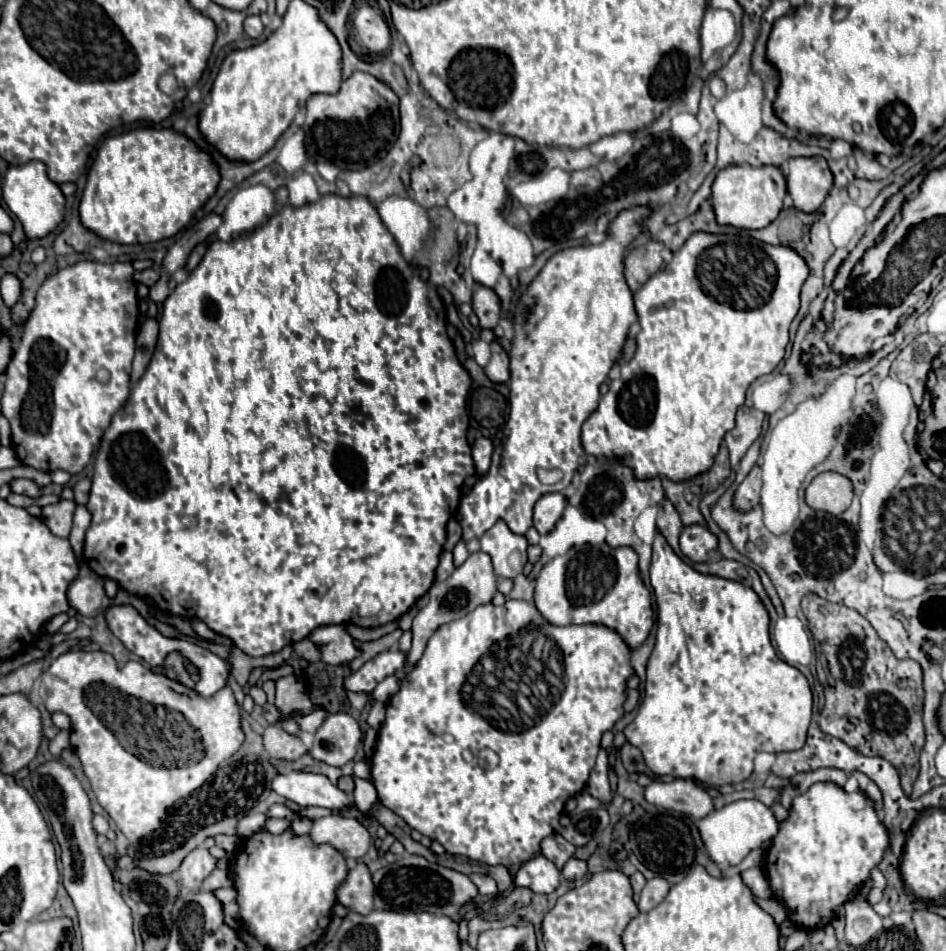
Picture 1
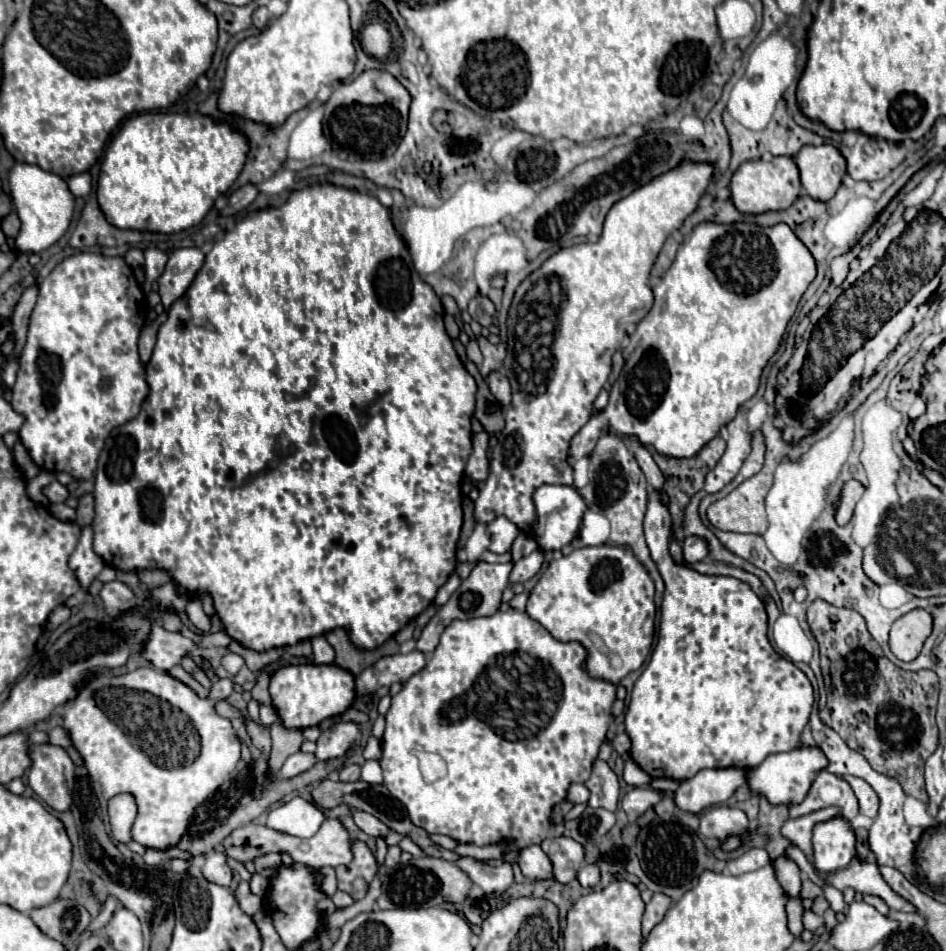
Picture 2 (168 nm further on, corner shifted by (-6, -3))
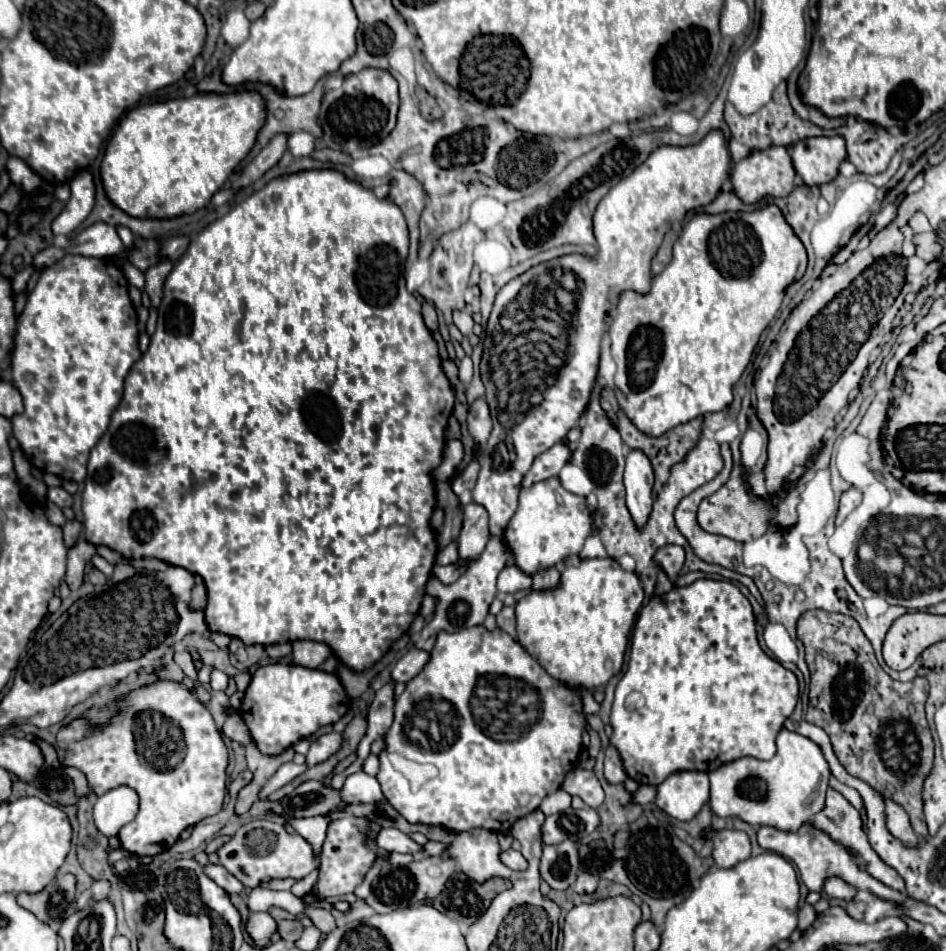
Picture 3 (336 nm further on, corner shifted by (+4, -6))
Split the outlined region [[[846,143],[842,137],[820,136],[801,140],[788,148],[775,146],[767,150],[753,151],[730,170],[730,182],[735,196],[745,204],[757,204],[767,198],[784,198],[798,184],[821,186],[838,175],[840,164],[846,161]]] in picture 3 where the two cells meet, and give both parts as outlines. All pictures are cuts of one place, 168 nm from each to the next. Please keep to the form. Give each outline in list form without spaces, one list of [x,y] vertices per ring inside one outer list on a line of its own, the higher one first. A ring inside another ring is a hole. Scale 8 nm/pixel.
[[[820,136],[796,142],[788,149],[792,164],[800,184],[821,186],[828,184],[838,175],[840,164],[846,161],[846,143],[842,137]]]
[[[775,146],[767,150],[753,151],[743,158],[733,169],[730,170],[730,182],[735,196],[745,204],[757,204],[767,198],[784,198],[789,195],[798,184],[791,156],[788,148]]]

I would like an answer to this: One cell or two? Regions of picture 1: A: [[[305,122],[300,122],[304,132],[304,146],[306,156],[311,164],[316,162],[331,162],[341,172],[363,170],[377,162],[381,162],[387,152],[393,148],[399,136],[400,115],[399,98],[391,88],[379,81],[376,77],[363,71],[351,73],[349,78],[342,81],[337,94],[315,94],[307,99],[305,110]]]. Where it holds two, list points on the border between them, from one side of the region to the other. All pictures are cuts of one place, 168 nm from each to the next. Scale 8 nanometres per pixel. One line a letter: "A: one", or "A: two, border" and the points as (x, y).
A: one

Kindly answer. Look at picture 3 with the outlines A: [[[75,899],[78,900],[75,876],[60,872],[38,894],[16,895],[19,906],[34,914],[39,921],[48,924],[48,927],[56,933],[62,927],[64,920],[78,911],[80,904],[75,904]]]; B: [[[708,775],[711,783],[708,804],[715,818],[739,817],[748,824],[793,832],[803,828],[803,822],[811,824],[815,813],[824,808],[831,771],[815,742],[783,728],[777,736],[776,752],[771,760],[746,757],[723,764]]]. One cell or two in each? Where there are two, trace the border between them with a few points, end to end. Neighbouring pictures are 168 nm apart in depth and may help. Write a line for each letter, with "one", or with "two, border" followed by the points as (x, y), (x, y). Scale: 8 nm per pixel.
A: one
B: one

